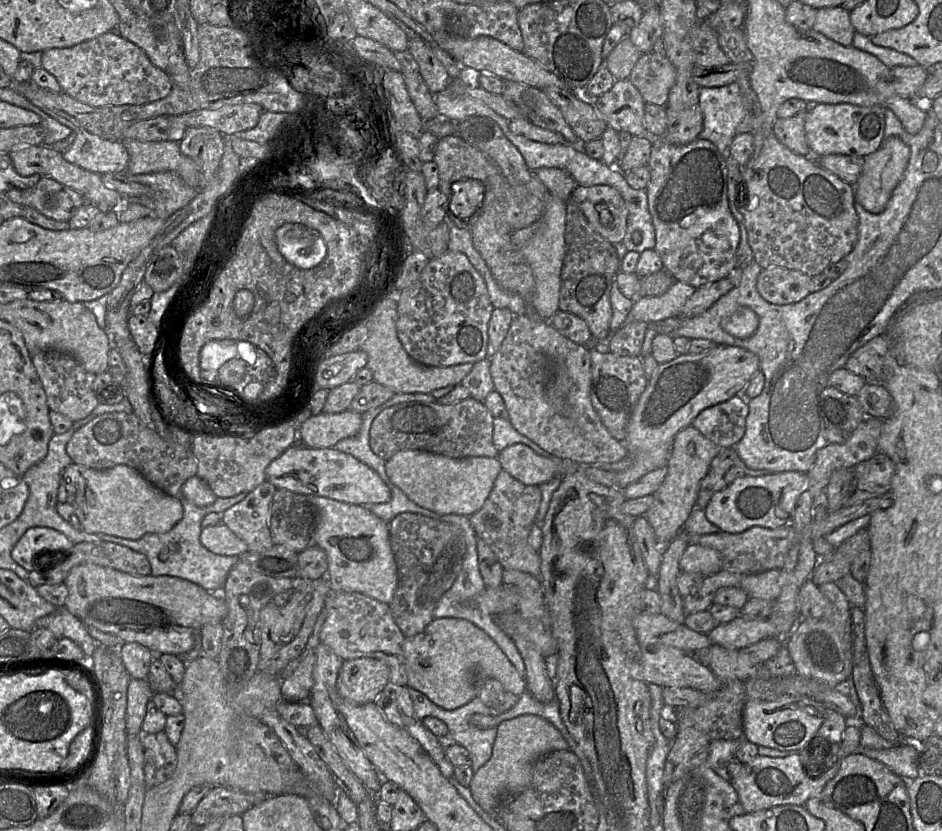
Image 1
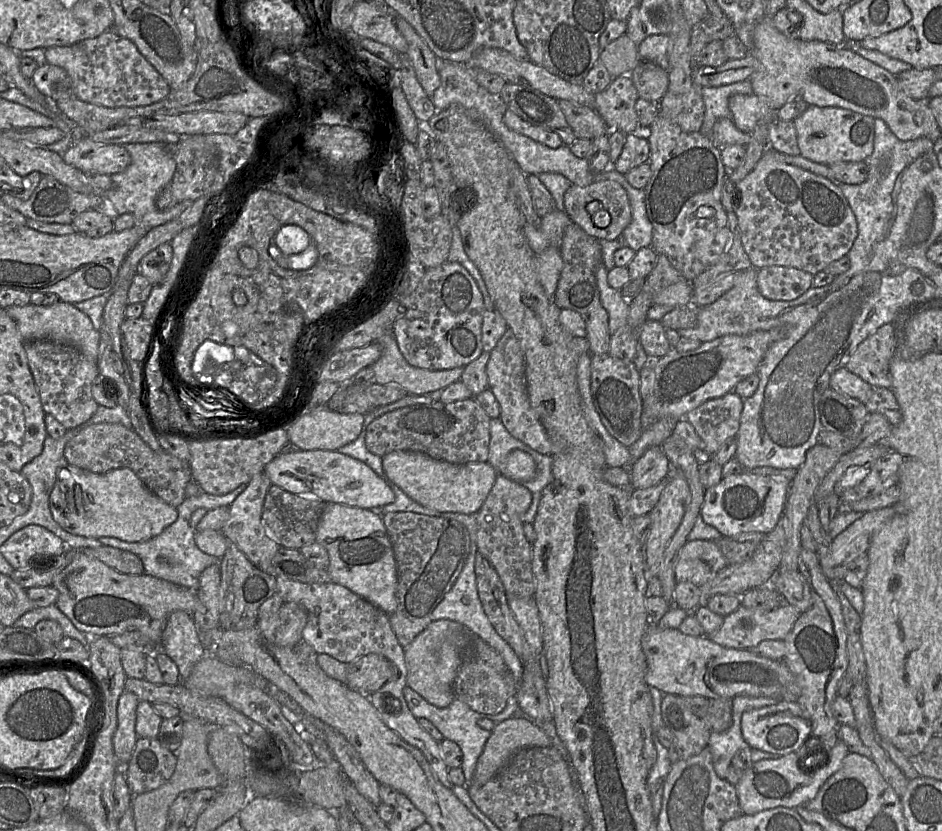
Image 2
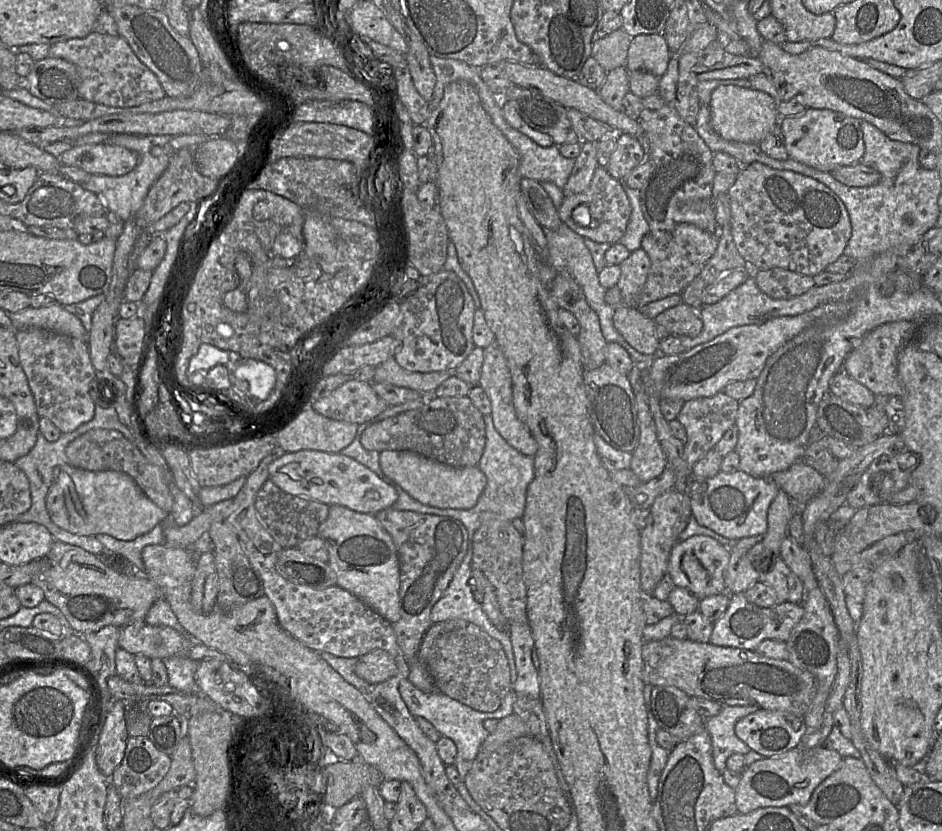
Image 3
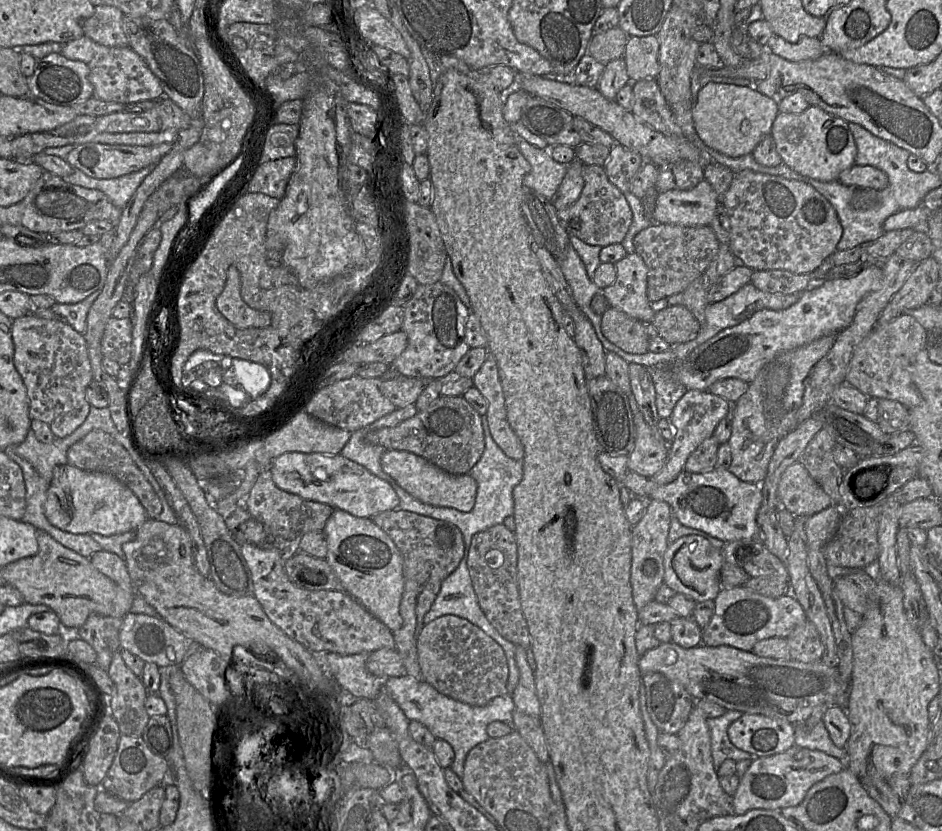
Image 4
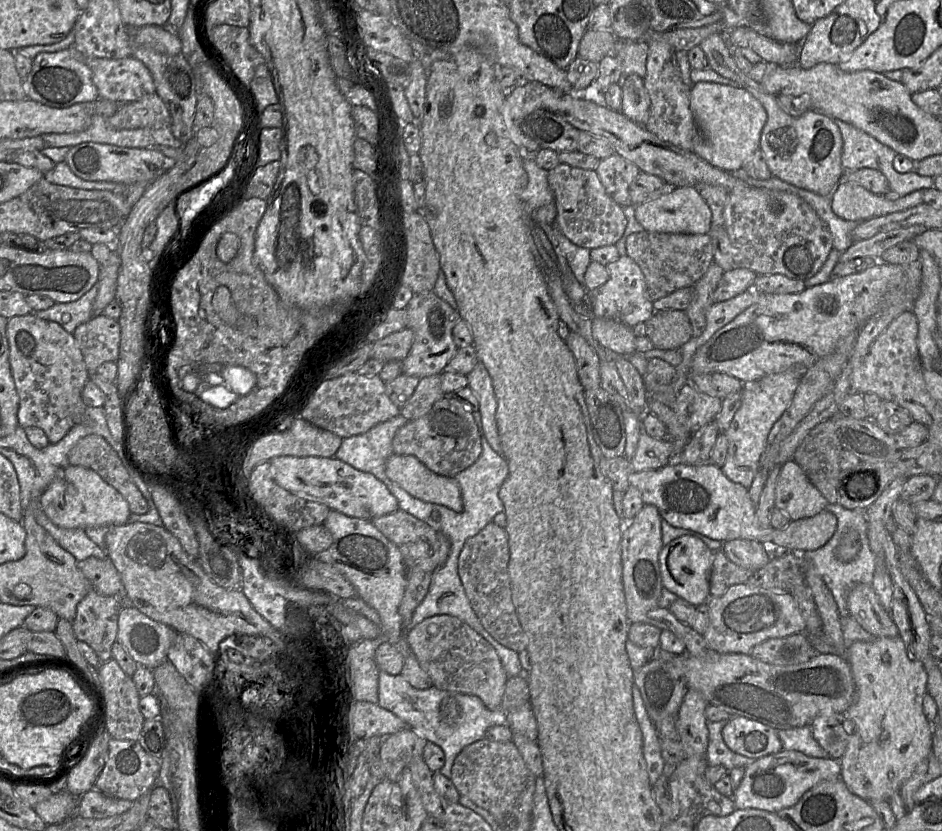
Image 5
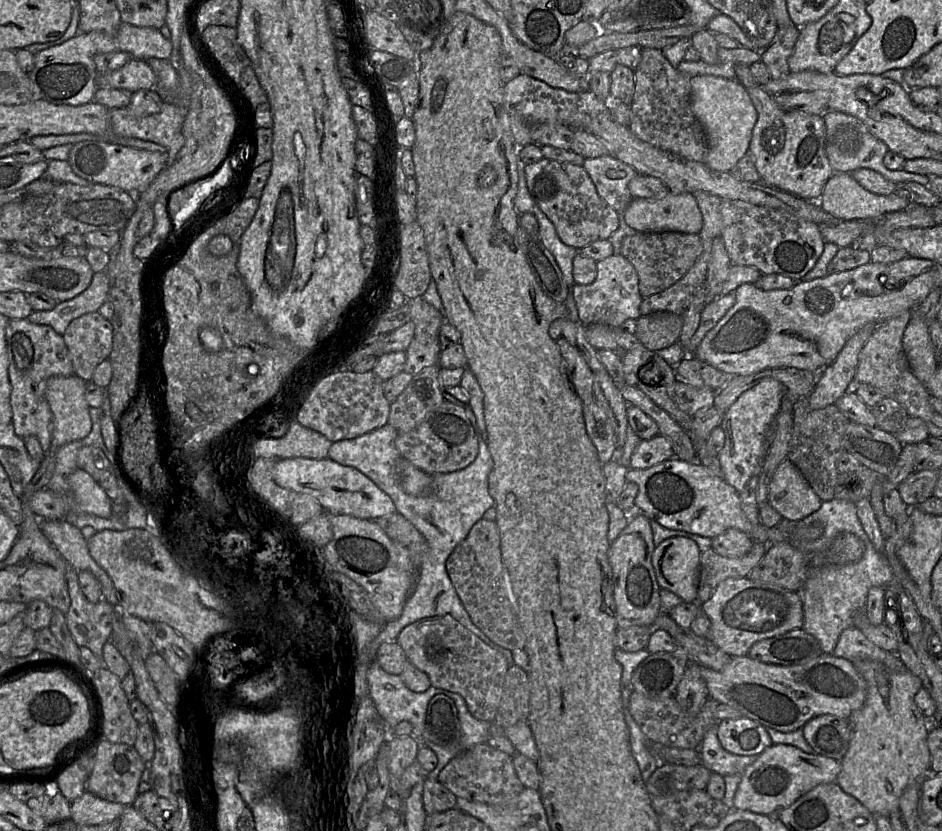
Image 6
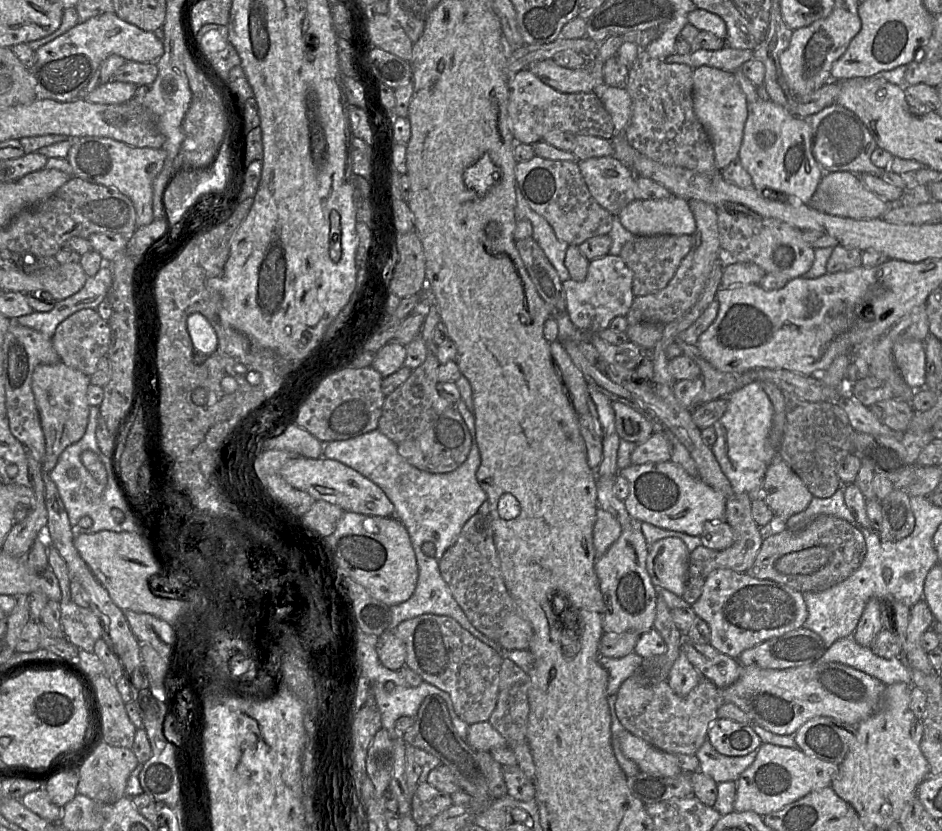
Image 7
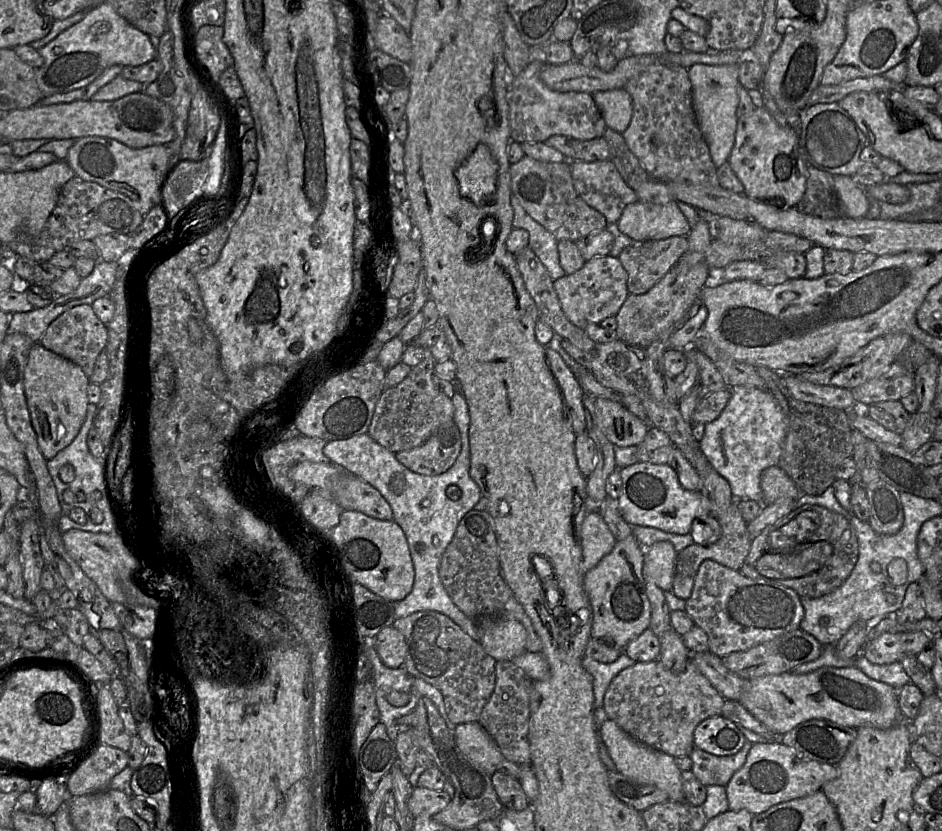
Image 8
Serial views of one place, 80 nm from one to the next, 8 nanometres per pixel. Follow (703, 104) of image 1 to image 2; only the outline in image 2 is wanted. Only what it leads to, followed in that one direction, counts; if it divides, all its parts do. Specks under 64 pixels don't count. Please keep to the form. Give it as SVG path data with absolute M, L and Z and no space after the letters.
M744 80L718 87L702 87L701 94L705 114L699 132L711 138L714 124L723 118L731 118L729 98L736 94L751 95L753 90L750 80Z

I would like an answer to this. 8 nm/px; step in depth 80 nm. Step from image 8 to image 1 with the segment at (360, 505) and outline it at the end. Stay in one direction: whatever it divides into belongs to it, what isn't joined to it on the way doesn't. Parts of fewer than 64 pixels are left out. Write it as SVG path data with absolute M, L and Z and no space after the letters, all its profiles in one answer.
M297 442L268 465L265 476L277 489L349 504L370 506L389 502L392 498L391 490L376 471L335 448L309 448Z

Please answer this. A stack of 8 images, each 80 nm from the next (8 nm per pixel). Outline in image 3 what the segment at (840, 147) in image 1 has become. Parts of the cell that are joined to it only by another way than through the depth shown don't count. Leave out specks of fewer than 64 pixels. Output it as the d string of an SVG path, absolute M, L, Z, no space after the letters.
M807 108L798 116L780 118L789 158L822 172L861 161L865 146L860 120L828 109Z

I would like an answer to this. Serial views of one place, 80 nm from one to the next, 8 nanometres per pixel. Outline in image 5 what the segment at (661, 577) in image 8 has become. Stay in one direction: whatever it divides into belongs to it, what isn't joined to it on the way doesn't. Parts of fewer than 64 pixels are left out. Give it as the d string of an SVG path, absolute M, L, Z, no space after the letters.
M680 536L663 546L659 554L663 587L694 606L707 603L710 598L710 577L714 551L698 537Z

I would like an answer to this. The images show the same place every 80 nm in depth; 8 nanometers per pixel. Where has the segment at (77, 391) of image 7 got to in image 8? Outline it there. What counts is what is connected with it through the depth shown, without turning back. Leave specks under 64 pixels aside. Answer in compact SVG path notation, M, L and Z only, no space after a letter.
M34 342L24 371L24 393L39 449L47 460L67 447L77 436L89 404L89 377L75 363Z

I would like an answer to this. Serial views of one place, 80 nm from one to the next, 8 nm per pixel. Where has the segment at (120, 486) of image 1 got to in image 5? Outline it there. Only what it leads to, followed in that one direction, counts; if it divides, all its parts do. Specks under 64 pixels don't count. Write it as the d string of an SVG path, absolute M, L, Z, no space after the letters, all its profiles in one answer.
M75 465L57 470L54 479L40 497L40 507L54 524L67 529L124 525L131 514L127 501L115 488L95 471Z

